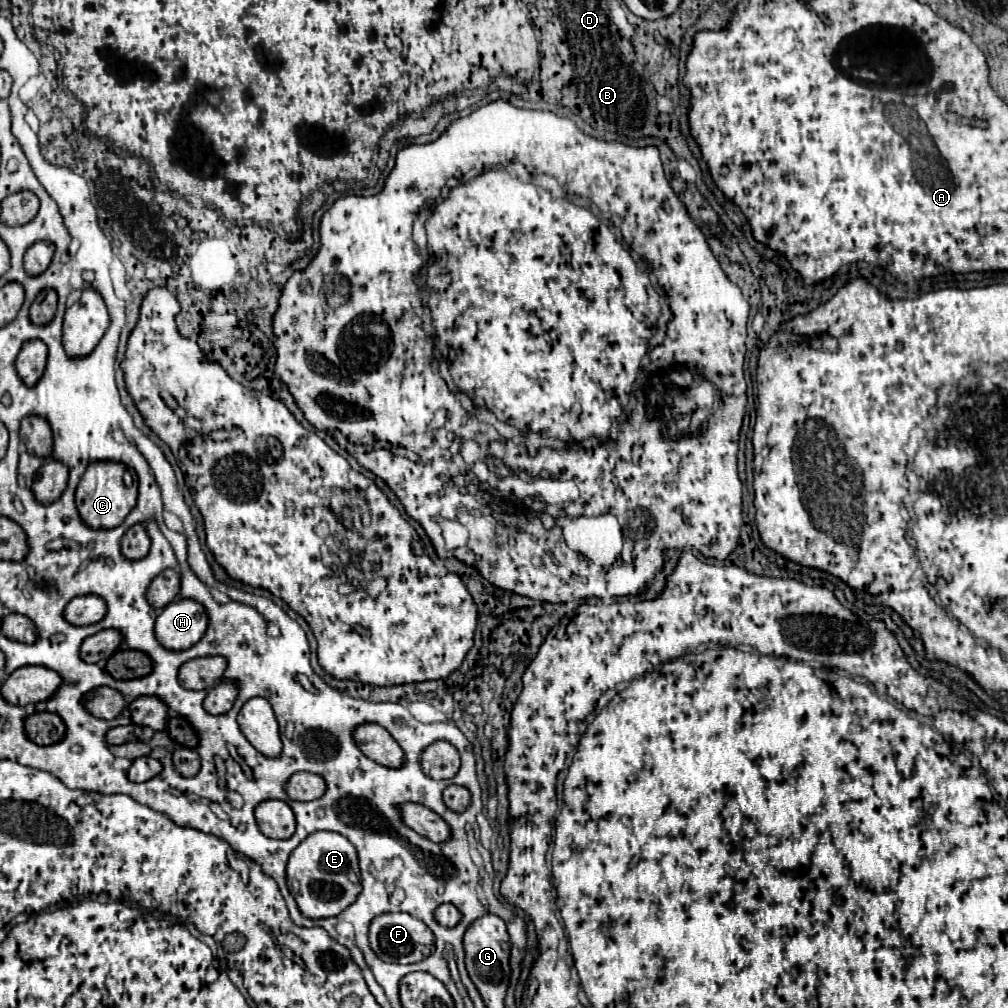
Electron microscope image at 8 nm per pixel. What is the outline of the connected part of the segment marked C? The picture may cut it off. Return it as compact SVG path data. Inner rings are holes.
M92 462L78 488L76 488L76 506L78 506L78 512L80 512L80 518L94 530L108 530L108 528L116 528L124 522L124 518L130 514L130 510L136 506L136 496L138 496L138 490L136 490L136 484L126 488L124 482L122 482L122 476L128 468L120 462Z

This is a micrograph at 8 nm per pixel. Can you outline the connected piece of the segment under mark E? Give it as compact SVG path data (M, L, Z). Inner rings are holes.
M312 832L308 834L298 848L290 854L288 866L286 866L288 880L298 880L300 888L296 894L296 904L306 918L328 918L338 916L342 910L346 910L356 896L362 890L360 884L360 870L358 870L358 858L356 848L348 838L344 838L338 832Z

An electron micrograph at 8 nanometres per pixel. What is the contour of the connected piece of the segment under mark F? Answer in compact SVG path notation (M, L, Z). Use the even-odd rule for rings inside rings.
M388 912L388 914L376 916L370 924L368 940L370 940L370 948L374 950L374 954L380 960L396 962L396 964L420 962L426 956L430 956L430 952L434 948L434 936L432 936L430 928L422 920L418 920L406 912Z

